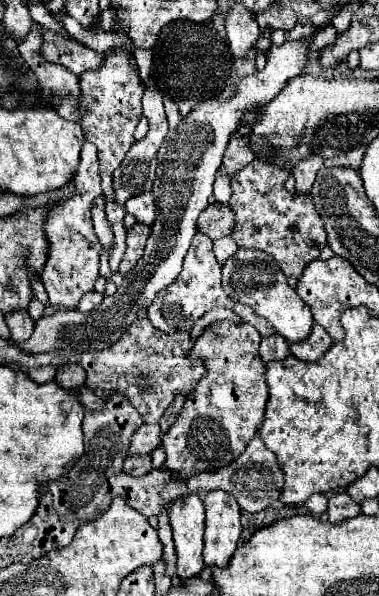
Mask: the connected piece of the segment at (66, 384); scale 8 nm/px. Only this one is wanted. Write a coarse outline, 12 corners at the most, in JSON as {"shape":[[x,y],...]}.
{"shape":[[77,363],[57,369],[55,381],[63,389],[85,383],[85,369]]}

